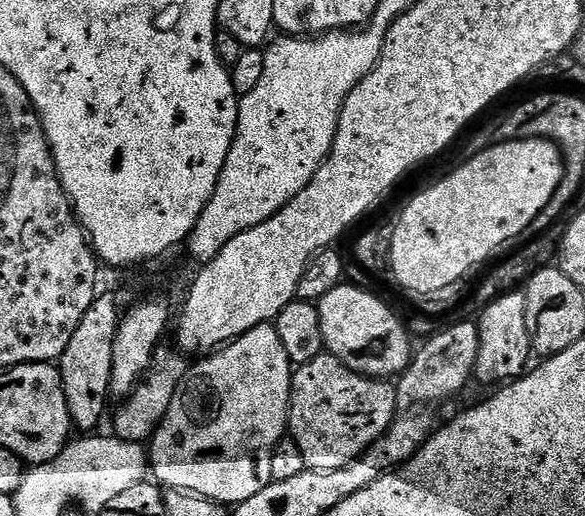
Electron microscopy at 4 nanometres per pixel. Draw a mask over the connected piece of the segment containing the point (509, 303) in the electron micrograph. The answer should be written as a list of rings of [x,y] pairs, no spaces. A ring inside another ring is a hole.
[[[517,290],[510,292],[509,295],[501,295],[496,301],[487,303],[481,315],[482,319],[477,320],[480,349],[474,366],[474,379],[482,383],[505,385],[522,378],[531,366],[530,359],[532,360],[525,294]]]

